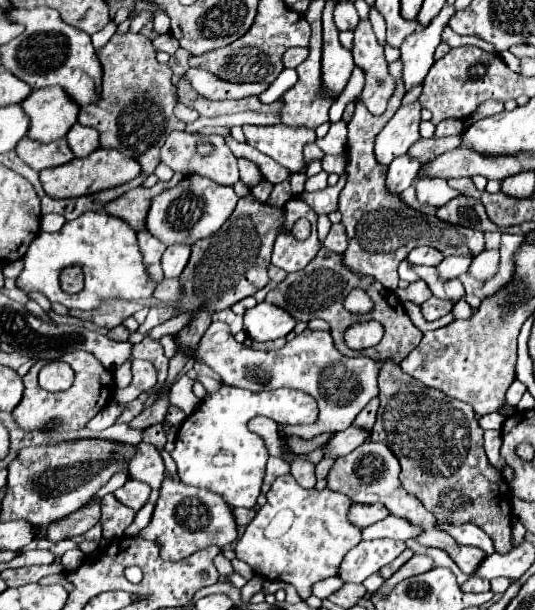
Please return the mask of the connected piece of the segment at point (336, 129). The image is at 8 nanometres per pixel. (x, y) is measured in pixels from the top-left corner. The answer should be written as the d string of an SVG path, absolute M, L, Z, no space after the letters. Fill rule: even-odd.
M343 120L332 123L326 136L317 138L316 144L326 154L342 154L346 150L347 132L347 123Z

